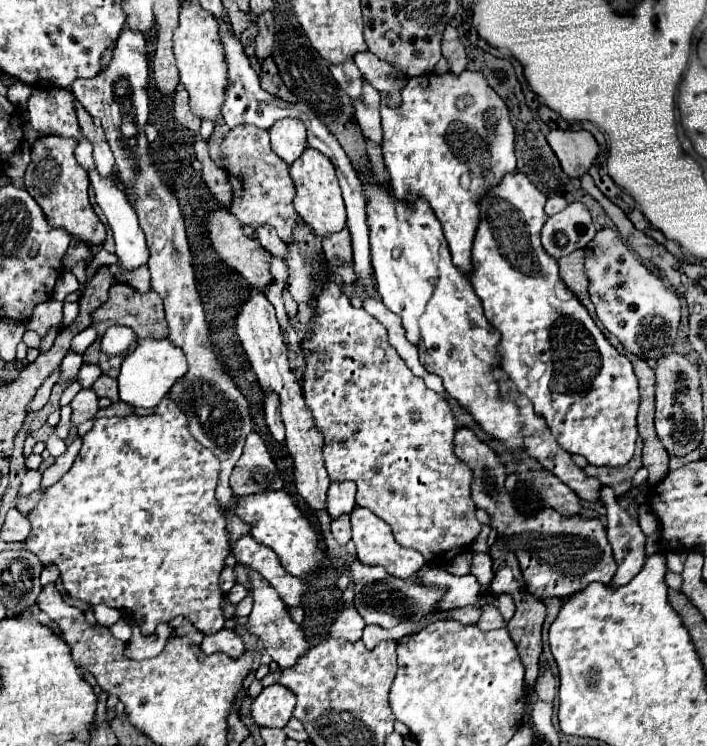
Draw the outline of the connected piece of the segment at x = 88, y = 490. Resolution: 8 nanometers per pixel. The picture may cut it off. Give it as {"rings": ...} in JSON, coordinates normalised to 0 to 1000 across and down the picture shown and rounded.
{"rings":[[[231,532],[214,556],[134,562],[132,575],[117,586],[117,597],[115,597],[112,610],[106,613],[103,626],[86,639],[86,645],[81,645],[78,650],[72,650],[61,658],[61,666],[55,669],[52,680],[41,688],[44,714],[38,720],[35,736],[50,741],[61,757],[78,755],[83,760],[89,787],[98,798],[103,798],[126,811],[149,808],[149,811],[163,814],[174,822],[180,819],[182,824],[199,830],[199,846],[205,851],[214,851],[225,835],[239,835],[250,824],[262,824],[287,849],[307,849],[318,835],[318,827],[313,822],[315,795],[310,792],[307,779],[310,779],[313,763],[318,760],[315,752],[327,741],[327,731],[324,731],[321,712],[318,712],[318,696],[313,693],[313,682],[307,682],[307,674],[304,674],[307,639],[310,639],[307,613],[293,599],[287,599],[281,591],[273,588],[273,583],[267,580],[267,572],[264,572],[262,554],[256,554],[256,548],[239,532]]]}

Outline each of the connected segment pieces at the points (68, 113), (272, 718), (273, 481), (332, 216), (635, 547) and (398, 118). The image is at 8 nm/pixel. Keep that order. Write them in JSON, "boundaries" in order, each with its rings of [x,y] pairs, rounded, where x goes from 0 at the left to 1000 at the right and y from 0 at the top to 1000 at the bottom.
{"boundaries":[[[[50,119],[38,141],[41,165],[58,181],[112,184],[112,165],[103,151],[98,119]]],[[[389,916],[375,921],[355,945],[355,961],[366,975],[400,975],[414,956],[417,948],[417,932]]],[[[355,578],[347,588],[344,610],[327,634],[327,655],[332,664],[355,664],[380,655],[397,655],[397,637],[372,594],[372,588]]],[[[434,197],[429,208],[409,224],[412,240],[417,245],[417,283],[426,288],[426,294],[443,304],[448,318],[477,312],[488,304],[488,275],[482,264],[482,251],[477,243],[477,232],[471,227],[471,218],[465,210],[460,210],[454,202]]],[[[850,653],[850,672],[859,680],[859,717],[873,752],[873,768],[861,787],[873,790],[893,779],[912,752],[912,717],[898,696],[873,674],[864,653]]],[[[675,95],[644,98],[604,98],[595,103],[581,103],[576,114],[567,119],[567,141],[550,143],[547,133],[539,133],[539,168],[542,168],[542,210],[545,224],[550,229],[550,245],[559,256],[559,264],[593,261],[598,264],[610,280],[615,283],[621,299],[627,302],[629,320],[635,326],[641,353],[655,366],[666,363],[666,328],[672,318],[672,307],[678,299],[675,269],[680,261],[703,248],[709,237],[720,229],[728,229],[728,178],[720,162],[720,146],[714,135],[689,114],[686,103]]]]}

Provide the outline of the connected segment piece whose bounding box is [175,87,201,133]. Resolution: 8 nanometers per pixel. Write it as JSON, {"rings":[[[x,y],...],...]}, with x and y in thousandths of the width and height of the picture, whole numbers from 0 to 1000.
{"rings":[[[253,117],[253,122],[248,125],[248,160],[259,170],[264,170],[264,173],[270,173],[276,178],[281,176],[284,160],[270,151],[270,146],[267,146],[267,127],[264,127],[264,122],[259,117]]]}

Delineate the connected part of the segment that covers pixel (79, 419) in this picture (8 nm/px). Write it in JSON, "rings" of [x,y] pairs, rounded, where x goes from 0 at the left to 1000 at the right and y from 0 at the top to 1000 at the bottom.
{"rings":[[[115,521],[103,538],[98,540],[103,554],[100,554],[100,572],[112,572],[115,567],[120,567],[123,562],[132,562],[132,556],[137,554],[140,543],[137,543],[137,529],[132,521]]]}

